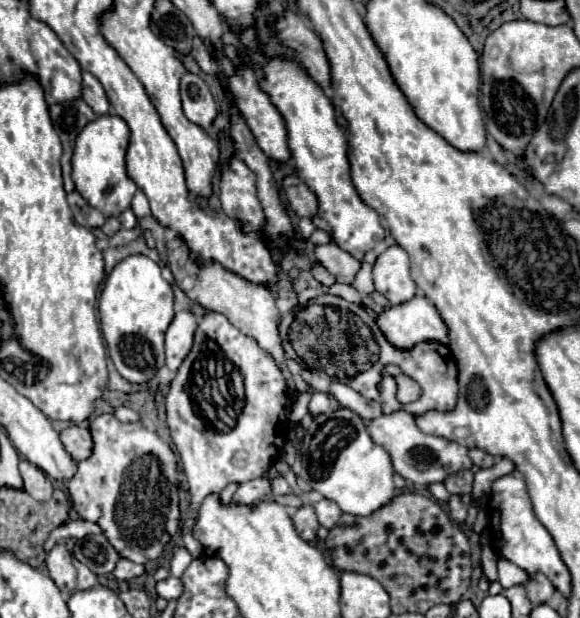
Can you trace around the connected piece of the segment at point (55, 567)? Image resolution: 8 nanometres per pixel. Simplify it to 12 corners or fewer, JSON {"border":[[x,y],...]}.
{"border":[[63,544],[47,554],[47,572],[69,596],[77,588],[73,556]]}

